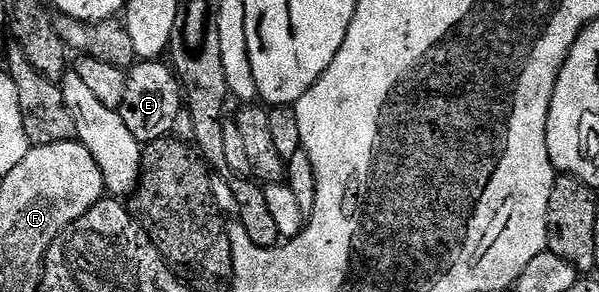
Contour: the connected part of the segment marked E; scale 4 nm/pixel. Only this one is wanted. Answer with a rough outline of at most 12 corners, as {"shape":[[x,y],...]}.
{"shape":[[165,61],[128,68],[119,108],[142,143],[166,138],[183,115]]}

